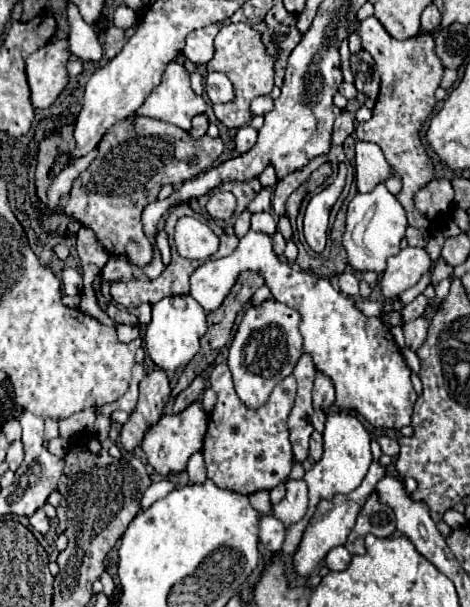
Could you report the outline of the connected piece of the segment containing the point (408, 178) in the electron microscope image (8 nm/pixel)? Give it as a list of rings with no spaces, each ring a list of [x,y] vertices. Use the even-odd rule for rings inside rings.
[[[366,18],[360,22],[360,40],[362,48],[372,54],[378,70],[380,70],[380,96],[374,108],[374,116],[368,122],[360,122],[356,136],[358,140],[378,144],[390,162],[390,166],[398,171],[403,187],[396,195],[402,208],[406,210],[408,224],[420,230],[426,230],[430,222],[414,208],[414,196],[416,192],[426,186],[432,176],[430,160],[424,152],[424,146],[420,142],[418,130],[422,128],[422,122],[430,116],[436,98],[434,92],[440,86],[444,66],[434,54],[434,40],[430,34],[418,34],[408,40],[396,40],[392,38],[384,26],[374,18]]]

